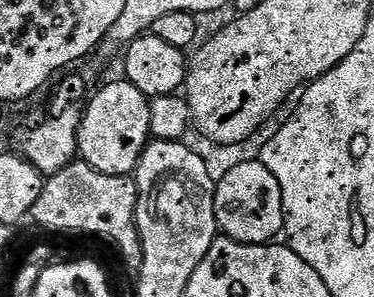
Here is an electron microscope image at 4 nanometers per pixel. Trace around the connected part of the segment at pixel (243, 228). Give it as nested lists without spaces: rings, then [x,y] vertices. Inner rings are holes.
[[[242,162],[236,168],[230,169],[222,180],[216,183],[214,196],[214,212],[219,233],[226,238],[233,238],[236,242],[262,246],[281,237],[284,229],[284,209],[282,208],[282,188],[278,188],[278,180],[274,180],[274,172],[266,168],[263,162]]]

